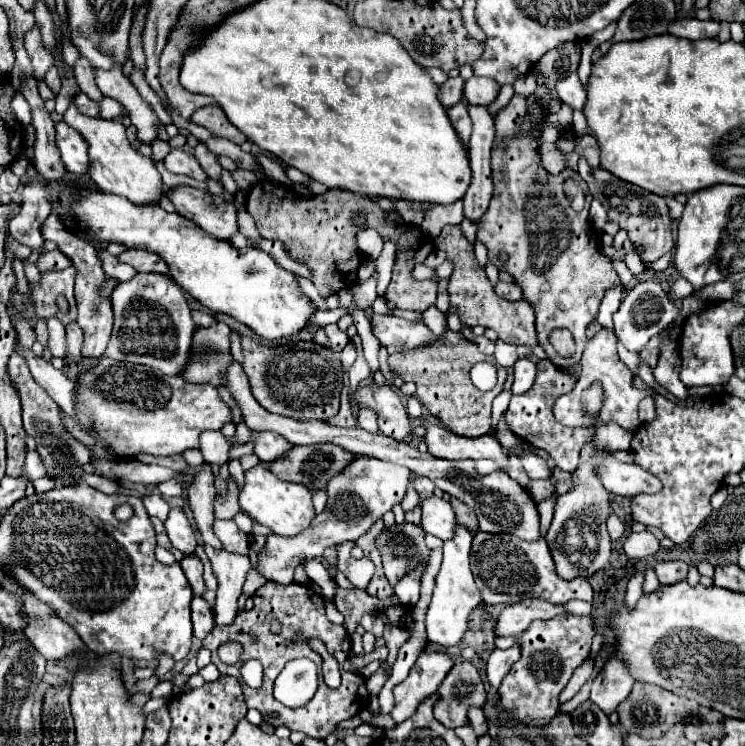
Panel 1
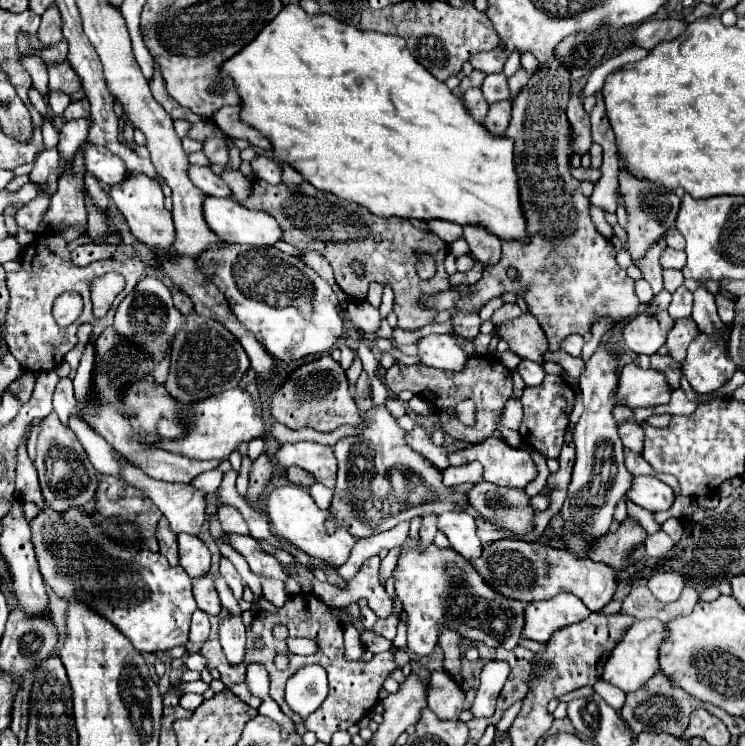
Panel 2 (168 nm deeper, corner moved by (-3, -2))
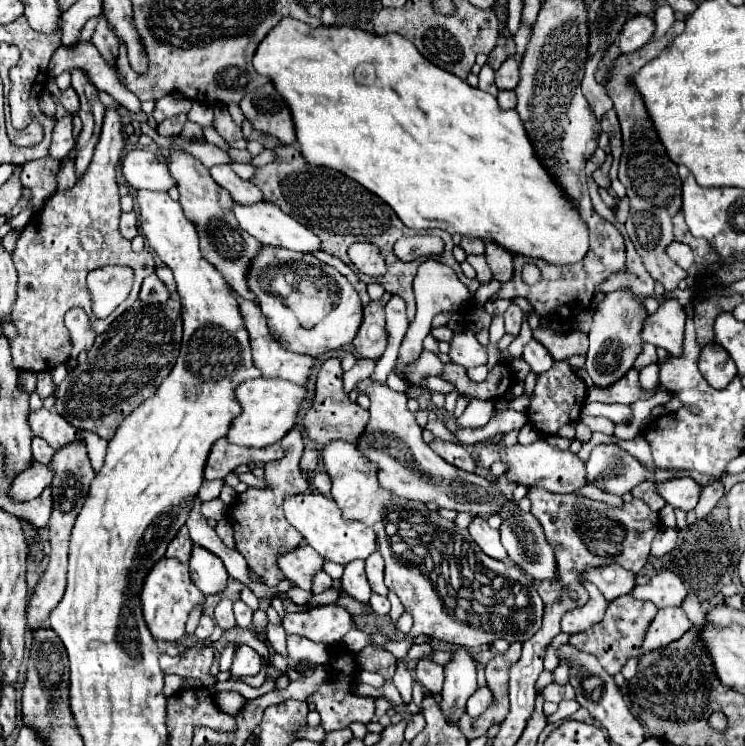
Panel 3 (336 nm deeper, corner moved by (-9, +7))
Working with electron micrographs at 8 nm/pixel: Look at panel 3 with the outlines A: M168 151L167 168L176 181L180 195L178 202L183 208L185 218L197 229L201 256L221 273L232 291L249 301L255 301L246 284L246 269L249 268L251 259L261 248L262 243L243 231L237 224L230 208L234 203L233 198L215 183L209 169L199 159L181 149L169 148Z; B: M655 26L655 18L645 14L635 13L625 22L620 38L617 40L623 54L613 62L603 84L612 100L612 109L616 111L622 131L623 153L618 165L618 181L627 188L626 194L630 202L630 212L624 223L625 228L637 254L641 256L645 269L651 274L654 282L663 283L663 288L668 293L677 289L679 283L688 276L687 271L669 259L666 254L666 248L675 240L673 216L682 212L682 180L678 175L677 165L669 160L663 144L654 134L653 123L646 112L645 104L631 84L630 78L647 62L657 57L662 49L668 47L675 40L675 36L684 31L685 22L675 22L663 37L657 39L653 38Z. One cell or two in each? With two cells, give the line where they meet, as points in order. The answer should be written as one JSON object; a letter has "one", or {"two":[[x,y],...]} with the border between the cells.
{"A":"one","B":{"two":[[652,38],[637,50],[623,54]]}}

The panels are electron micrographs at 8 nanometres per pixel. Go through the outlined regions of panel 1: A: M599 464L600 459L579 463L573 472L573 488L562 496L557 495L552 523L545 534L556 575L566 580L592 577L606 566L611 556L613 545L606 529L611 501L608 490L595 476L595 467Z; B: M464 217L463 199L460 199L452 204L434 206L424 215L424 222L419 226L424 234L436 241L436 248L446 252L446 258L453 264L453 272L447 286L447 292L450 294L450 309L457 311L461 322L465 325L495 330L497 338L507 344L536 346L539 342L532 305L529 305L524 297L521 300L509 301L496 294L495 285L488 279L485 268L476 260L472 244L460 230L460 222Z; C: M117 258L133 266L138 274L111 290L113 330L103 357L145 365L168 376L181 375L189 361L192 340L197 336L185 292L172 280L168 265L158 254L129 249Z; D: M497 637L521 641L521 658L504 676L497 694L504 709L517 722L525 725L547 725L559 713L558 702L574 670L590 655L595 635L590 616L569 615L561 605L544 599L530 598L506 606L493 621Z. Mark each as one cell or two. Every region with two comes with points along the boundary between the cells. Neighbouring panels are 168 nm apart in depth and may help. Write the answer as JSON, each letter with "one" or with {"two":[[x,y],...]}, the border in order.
{"A":"one","B":{"two":[[460,224],[447,224],[439,232],[437,240]]},"C":{"two":[[138,273],[155,271],[168,274]]},"D":{"two":[[567,614],[556,615],[548,619],[536,618],[527,626],[520,637]]}}

